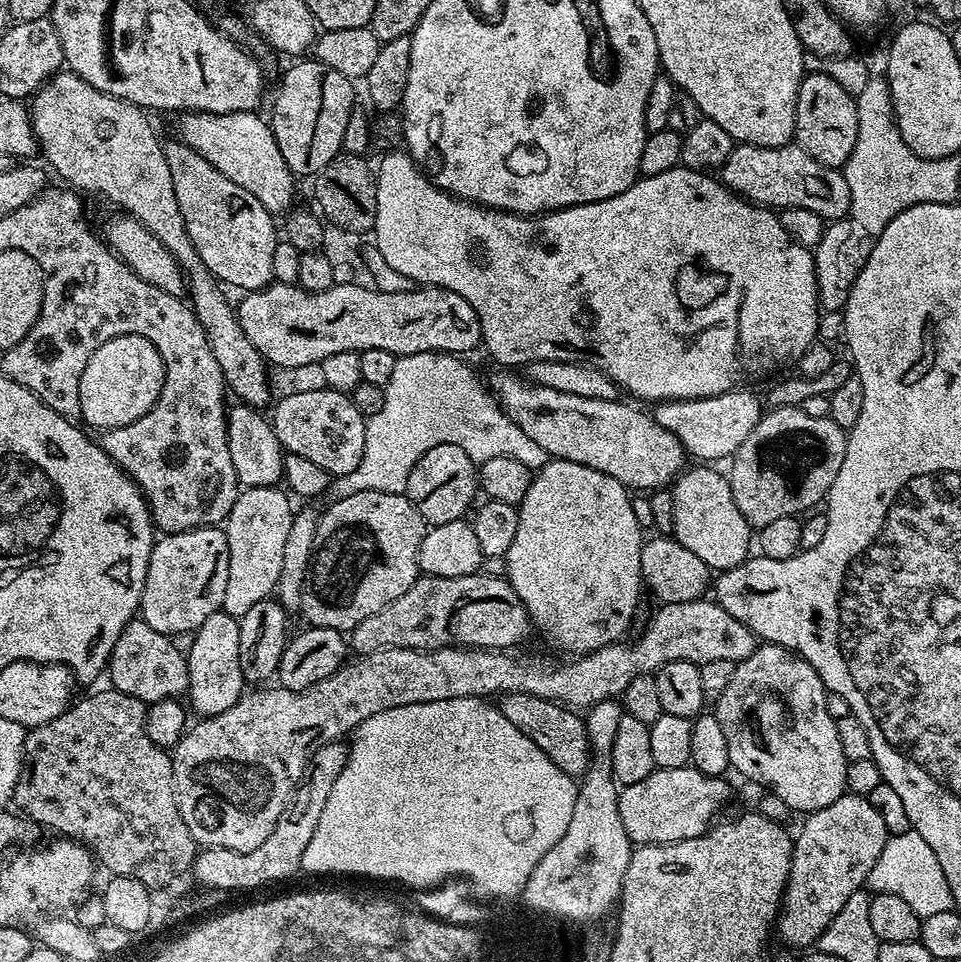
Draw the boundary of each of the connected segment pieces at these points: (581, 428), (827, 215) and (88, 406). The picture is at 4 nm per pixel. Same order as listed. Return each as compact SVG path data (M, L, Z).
M496 370L490 380L490 391L508 417L525 431L528 438L534 438L542 450L554 460L578 462L578 466L590 466L590 470L598 470L602 474L610 474L618 482L622 482L629 490L648 488L647 490L667 489L676 477L685 471L686 453L682 442L670 434L670 430L662 430L658 426L655 415L643 412L635 403L623 404L620 398L603 400L602 398L577 398L574 394L562 394L556 390L540 387L529 382L523 375L515 376L512 370Z
M795 142L777 148L737 143L724 167L719 169L718 176L729 190L761 208L783 210L802 206L814 210L814 214L826 222L843 220L851 210L850 189L843 171L814 162L814 158Z
M118 335L108 339L86 364L79 383L79 417L97 431L125 428L144 417L160 400L165 384L165 364L149 339Z

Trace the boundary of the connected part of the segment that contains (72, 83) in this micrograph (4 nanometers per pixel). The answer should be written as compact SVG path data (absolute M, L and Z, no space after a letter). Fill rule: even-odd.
M67 70L51 76L37 90L31 97L30 111L39 151L48 159L47 167L52 167L65 185L80 194L93 192L96 196L105 196L120 207L117 209L121 213L142 222L142 226L174 254L186 275L190 307L210 342L210 350L214 350L214 359L224 372L225 385L231 395L232 392L236 395L237 401L257 410L263 409L263 404L273 399L268 389L269 365L264 356L258 354L254 342L246 338L246 330L242 330L240 319L236 317L236 308L228 305L220 282L210 274L202 258L198 258L198 250L194 250L194 242L190 242L174 194L174 178L170 178L170 166L166 166L164 146L148 121L149 113L137 104L90 86L90 82Z

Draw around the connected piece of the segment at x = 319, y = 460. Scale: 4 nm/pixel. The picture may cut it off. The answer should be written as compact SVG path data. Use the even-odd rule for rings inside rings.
M327 386L320 388L304 388L301 392L292 392L280 401L275 401L276 409L270 412L272 429L285 453L306 458L314 462L314 466L322 466L329 477L345 476L358 470L358 462L362 462L362 450L366 446L366 417L354 406L351 395L339 392Z

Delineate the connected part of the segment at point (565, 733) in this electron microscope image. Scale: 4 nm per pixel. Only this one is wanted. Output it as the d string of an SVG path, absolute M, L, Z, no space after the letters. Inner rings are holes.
M521 692L503 693L499 697L498 707L513 726L518 726L518 730L522 730L522 734L526 734L526 738L530 738L530 742L534 742L542 750L542 754L546 754L546 758L550 758L550 762L554 762L570 777L583 777L590 759L588 735L583 719L573 709L554 700Z

